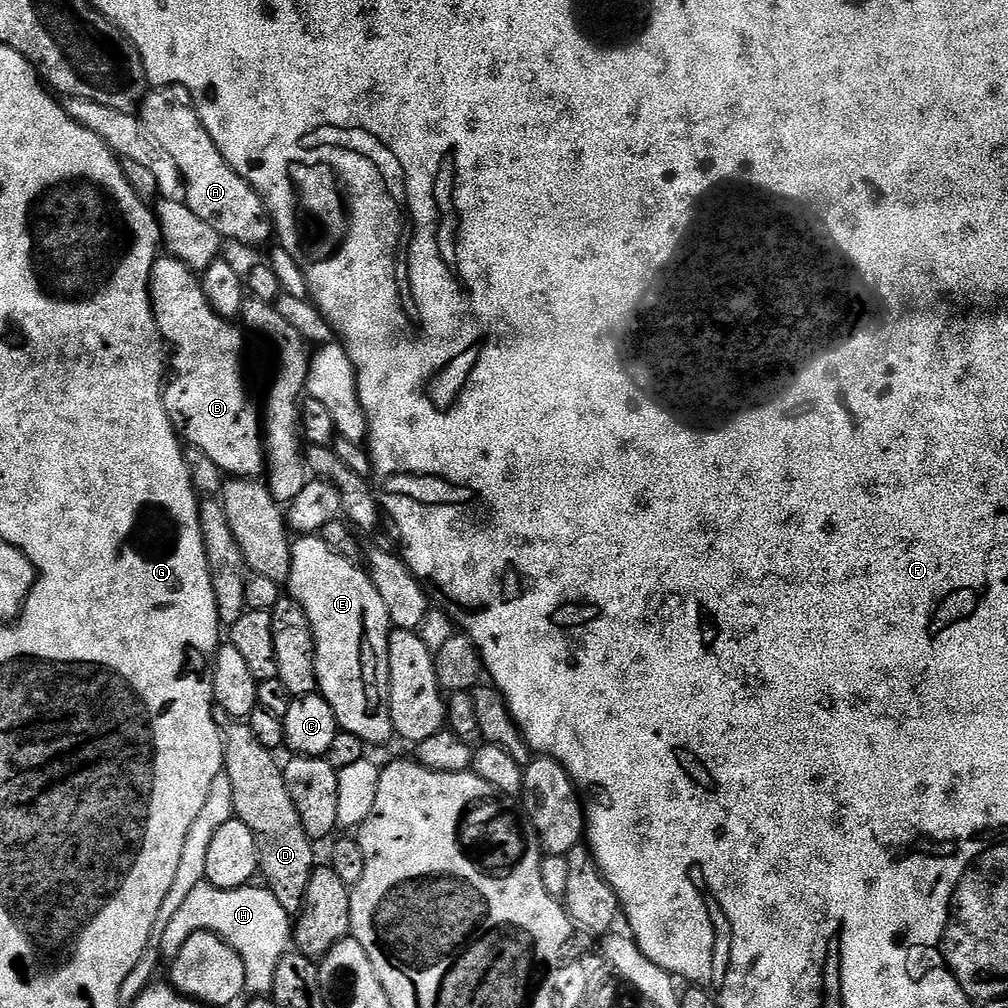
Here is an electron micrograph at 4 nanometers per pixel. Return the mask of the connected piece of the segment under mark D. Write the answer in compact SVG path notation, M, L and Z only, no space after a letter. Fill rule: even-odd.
M213 707L212 717L222 730L224 742L224 772L234 786L235 819L246 822L256 836L256 845L260 851L260 867L263 883L269 892L278 898L278 902L289 914L299 913L308 883L312 877L313 841L308 839L302 826L302 818L286 790L281 765L276 765L273 753L262 746L254 734L252 724L244 720L233 720L226 710Z

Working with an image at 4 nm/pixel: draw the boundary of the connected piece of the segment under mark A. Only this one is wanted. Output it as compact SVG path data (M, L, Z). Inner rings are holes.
M164 86L149 91L138 115L150 129L150 134L162 142L170 158L178 162L178 170L184 175L184 189L188 191L188 208L194 210L206 226L214 226L225 241L237 240L240 244L264 244L274 236L272 213L263 198L228 165L195 107L175 87Z

